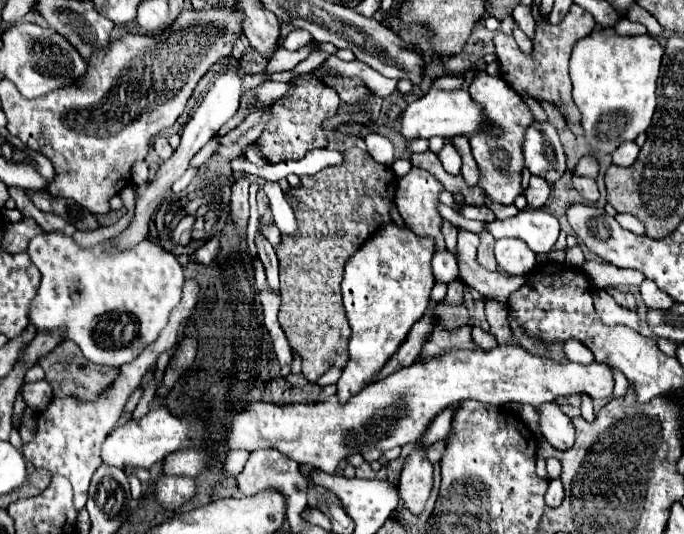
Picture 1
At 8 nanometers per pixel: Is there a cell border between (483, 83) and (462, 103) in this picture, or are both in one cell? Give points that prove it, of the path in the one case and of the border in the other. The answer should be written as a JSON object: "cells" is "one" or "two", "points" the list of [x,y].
{"cells":"two","points":[[469,91],[474,102],[477,102],[481,109],[484,109],[485,117],[488,118],[489,123],[496,126]]}

